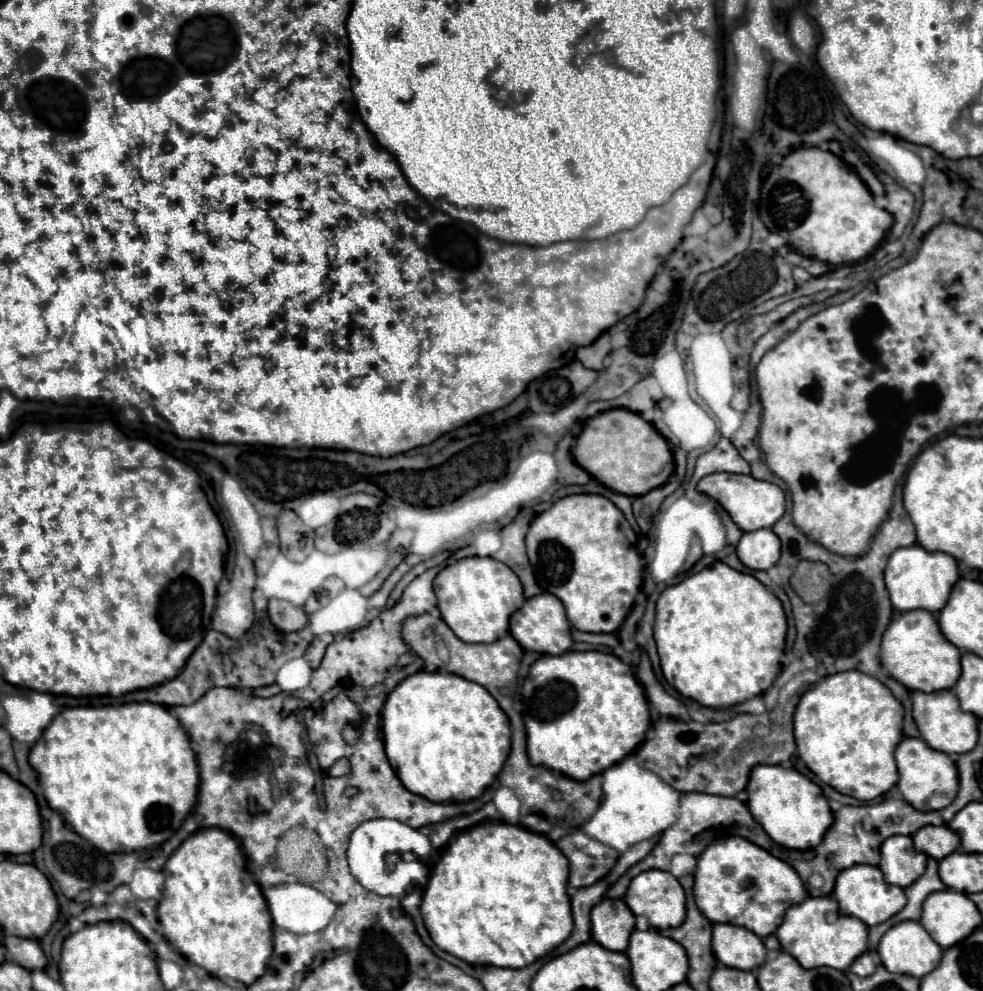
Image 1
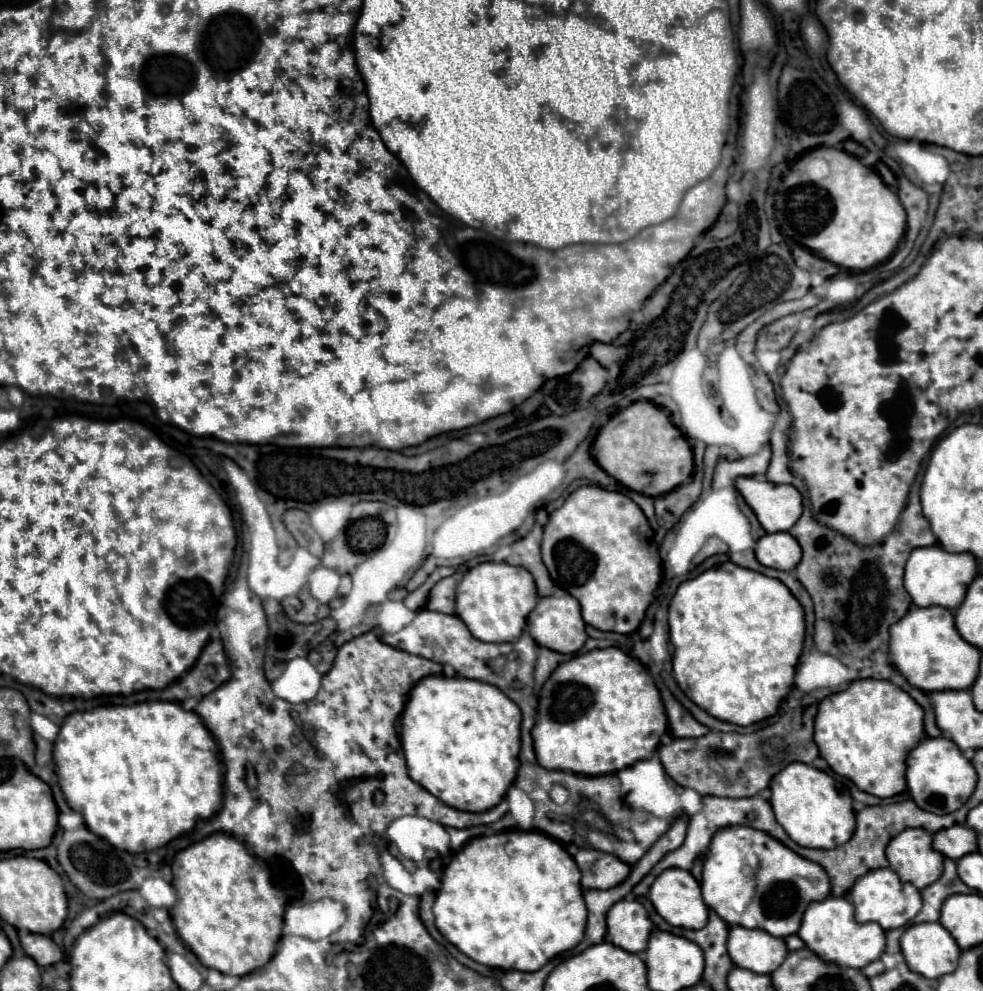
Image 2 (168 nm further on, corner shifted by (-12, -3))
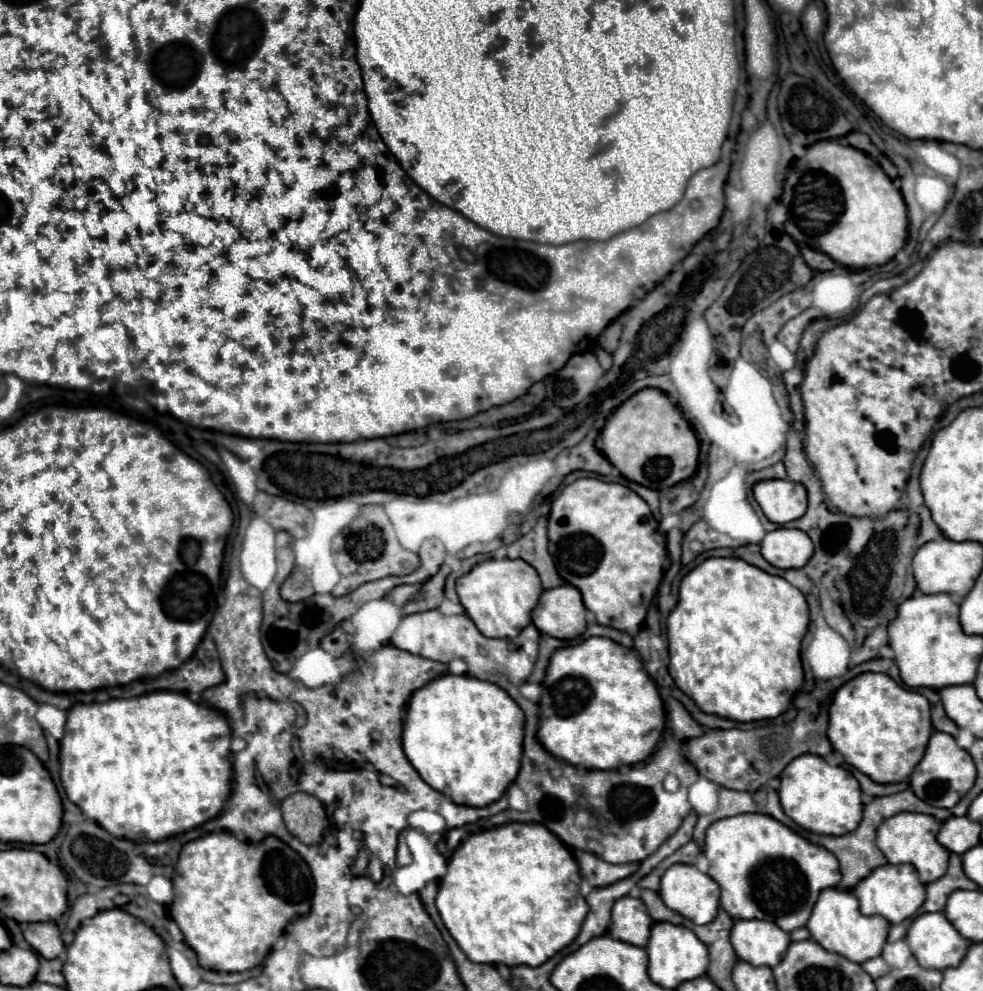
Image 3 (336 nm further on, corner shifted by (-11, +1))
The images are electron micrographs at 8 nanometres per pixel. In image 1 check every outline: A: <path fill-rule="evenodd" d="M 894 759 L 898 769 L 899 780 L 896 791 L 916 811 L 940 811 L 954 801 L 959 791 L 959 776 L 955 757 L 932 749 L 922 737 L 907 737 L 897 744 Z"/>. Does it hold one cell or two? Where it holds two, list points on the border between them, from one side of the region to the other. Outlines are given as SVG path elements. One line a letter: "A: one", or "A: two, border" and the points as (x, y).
A: one

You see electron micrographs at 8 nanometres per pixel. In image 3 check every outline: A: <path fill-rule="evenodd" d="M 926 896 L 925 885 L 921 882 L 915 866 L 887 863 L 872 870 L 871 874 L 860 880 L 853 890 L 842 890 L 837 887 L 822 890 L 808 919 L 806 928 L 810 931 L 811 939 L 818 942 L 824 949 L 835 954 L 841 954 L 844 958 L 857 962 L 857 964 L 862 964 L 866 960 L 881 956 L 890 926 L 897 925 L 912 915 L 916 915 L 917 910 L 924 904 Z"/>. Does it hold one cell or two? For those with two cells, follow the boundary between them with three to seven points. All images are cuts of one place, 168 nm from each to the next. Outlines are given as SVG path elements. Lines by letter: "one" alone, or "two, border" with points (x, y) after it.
A: two, border (853, 890), (858, 908), (863, 913), (868, 916), (882, 916), (891, 924)

